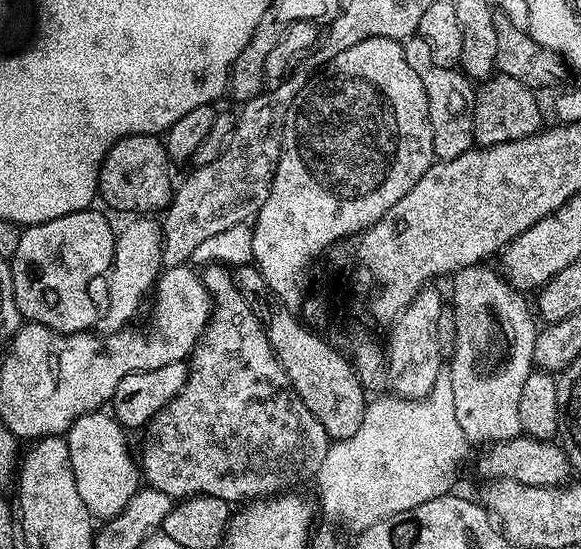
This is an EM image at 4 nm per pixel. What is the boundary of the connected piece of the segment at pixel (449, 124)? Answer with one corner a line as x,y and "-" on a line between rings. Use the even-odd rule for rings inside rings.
412,36
402,45
407,64
423,83
427,95
428,121
432,128
432,150
437,160
450,160
474,147
473,111
475,90
472,81
464,72
439,63
434,58
430,43
420,36
-
473,87
473,89
471,88

